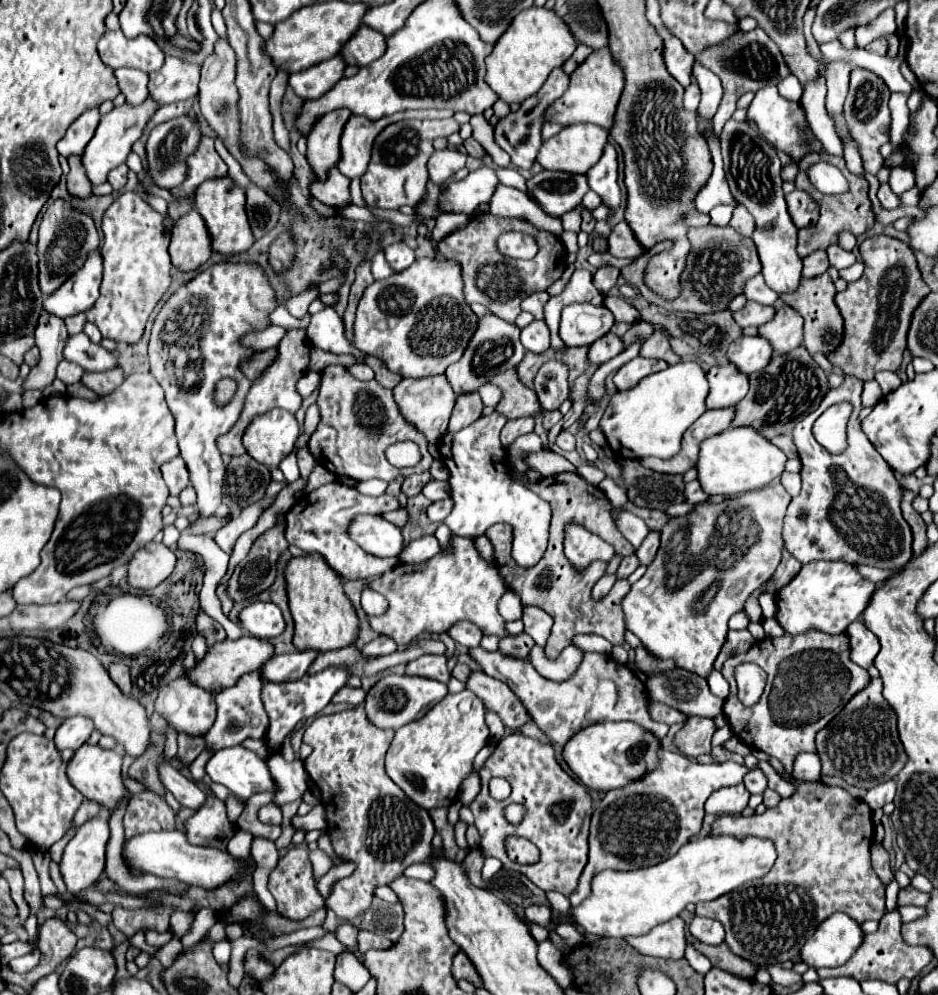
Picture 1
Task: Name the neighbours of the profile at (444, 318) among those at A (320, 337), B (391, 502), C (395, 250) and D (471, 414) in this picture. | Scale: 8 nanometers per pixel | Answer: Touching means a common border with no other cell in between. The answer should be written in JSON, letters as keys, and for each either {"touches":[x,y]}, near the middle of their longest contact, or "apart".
{"A":{"touches":[358,348]},"B":"apart","C":{"touches":[406,268]},"D":"apart"}

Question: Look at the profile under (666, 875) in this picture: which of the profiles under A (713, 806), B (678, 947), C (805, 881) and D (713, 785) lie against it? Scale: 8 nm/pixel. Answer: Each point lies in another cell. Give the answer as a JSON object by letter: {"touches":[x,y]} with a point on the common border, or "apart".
{"A":"apart","B":{"touches":[652,928]},"C":{"touches":[753,879]},"D":{"touches":[628,870]}}

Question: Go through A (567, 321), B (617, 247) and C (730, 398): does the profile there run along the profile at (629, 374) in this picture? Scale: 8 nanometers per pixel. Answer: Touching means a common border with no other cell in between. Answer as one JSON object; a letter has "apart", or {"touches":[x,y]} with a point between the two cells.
{"A":"apart","B":"apart","C":"apart"}

